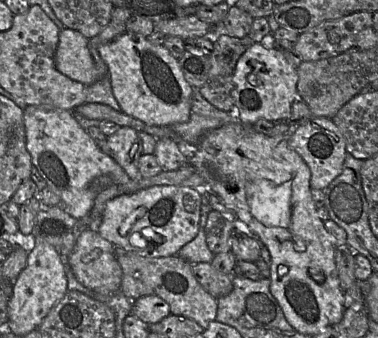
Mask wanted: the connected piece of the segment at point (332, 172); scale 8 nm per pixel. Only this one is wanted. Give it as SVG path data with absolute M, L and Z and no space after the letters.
M311 117L293 124L297 124L297 128L287 140L287 143L309 166L312 189L324 190L344 169L344 161L347 155L344 136L330 118Z

